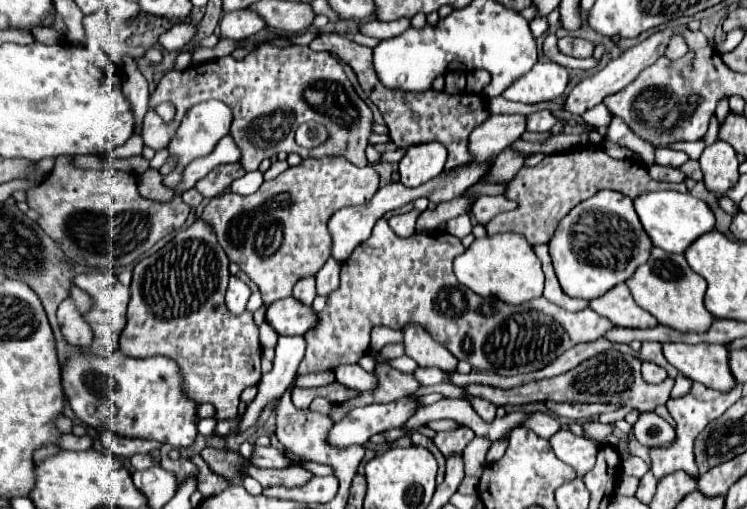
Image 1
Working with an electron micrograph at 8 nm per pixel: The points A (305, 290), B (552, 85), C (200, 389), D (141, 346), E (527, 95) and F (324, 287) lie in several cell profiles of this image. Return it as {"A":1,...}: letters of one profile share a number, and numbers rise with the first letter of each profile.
{"A":1,"B":2,"C":3,"D":3,"E":2,"F":4}

